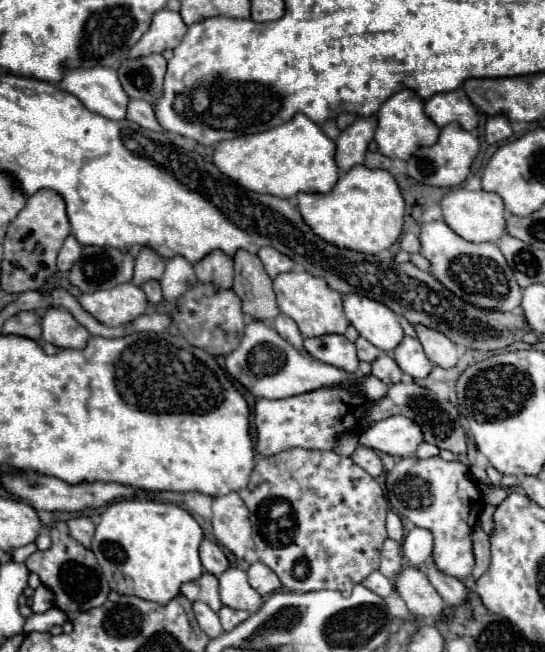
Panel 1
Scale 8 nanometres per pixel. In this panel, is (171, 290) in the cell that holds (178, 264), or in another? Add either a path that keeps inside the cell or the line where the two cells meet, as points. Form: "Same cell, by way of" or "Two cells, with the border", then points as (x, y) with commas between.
Same cell, by way of (165, 287)

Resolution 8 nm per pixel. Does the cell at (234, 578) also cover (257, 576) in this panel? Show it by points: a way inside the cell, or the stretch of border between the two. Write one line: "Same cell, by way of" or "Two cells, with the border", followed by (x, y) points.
Two cells, with the border (246, 568), (248, 582), (250, 583), (250, 586), (252, 586), (252, 588), (254, 588), (254, 590), (258, 592), (258, 594), (261, 594), (263, 597)

